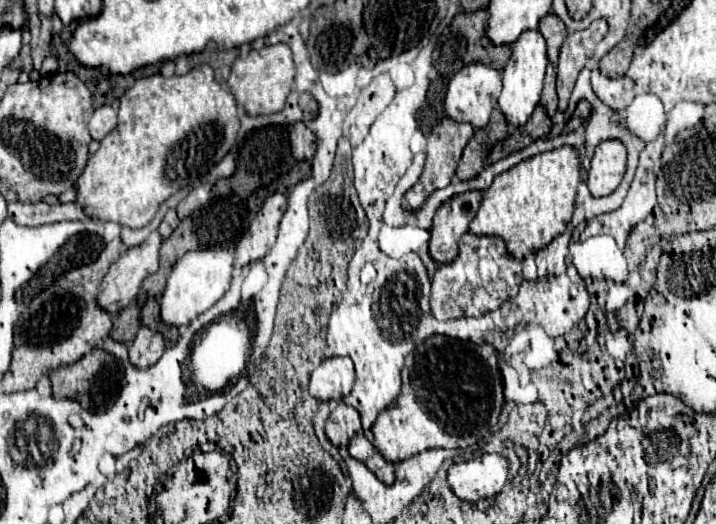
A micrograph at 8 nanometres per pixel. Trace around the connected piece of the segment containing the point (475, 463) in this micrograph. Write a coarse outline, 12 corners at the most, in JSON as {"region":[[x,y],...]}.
{"region":[[504,456],[450,466],[448,484],[460,500],[502,492]]}

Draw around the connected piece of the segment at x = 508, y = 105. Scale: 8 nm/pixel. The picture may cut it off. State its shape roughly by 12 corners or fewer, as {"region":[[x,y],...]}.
{"region":[[538,30],[512,44],[498,106],[524,126],[540,102],[546,42]]}

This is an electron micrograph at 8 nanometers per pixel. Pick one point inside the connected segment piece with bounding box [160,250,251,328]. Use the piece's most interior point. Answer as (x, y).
(199, 279)

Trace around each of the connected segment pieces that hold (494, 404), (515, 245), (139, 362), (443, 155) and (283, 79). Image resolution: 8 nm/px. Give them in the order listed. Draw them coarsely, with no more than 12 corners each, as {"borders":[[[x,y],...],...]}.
{"borders":[[[432,336],[372,424],[398,464],[466,448],[504,404],[490,344]],[[572,146],[494,178],[468,232],[516,260],[572,220]],[[146,326],[128,346],[136,368],[150,368],[164,354],[164,338]],[[444,118],[428,136],[420,180],[402,208],[418,210],[456,174],[470,124]],[[286,44],[236,58],[232,96],[250,116],[280,112],[294,84]]]}

